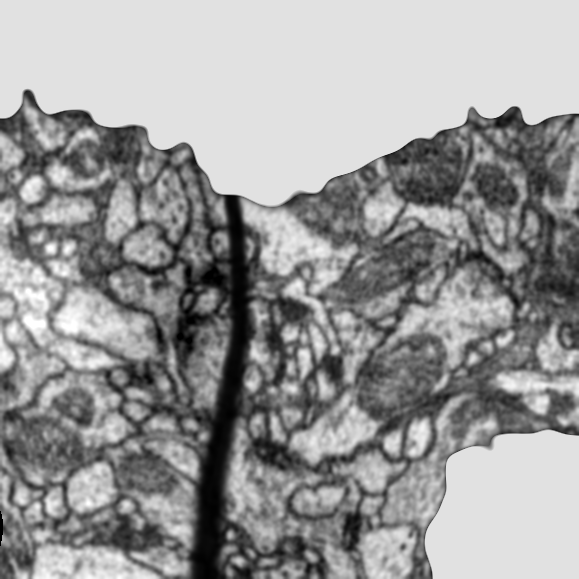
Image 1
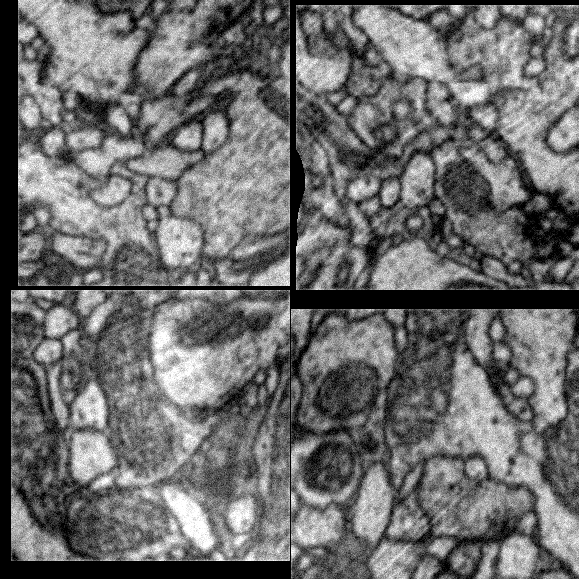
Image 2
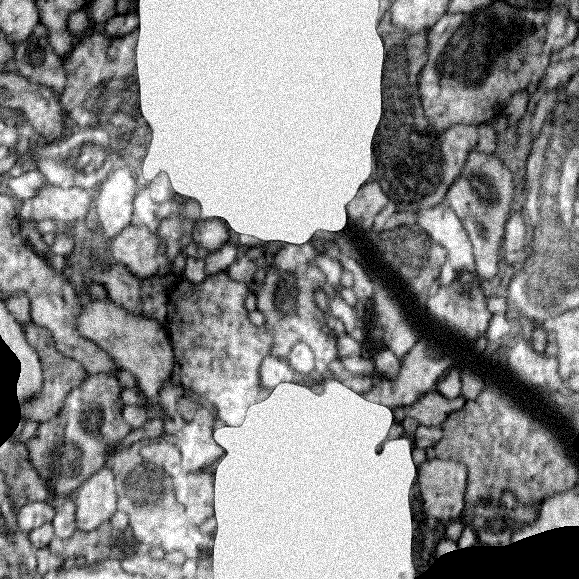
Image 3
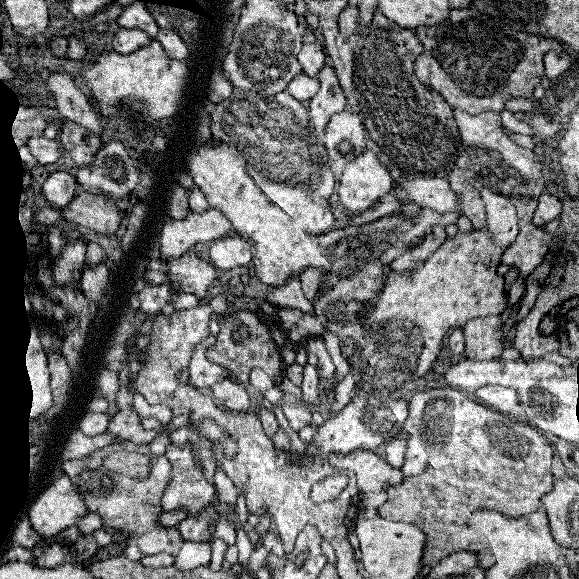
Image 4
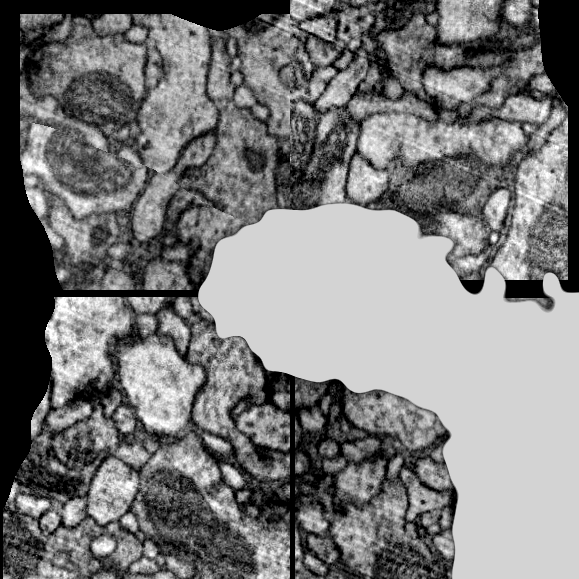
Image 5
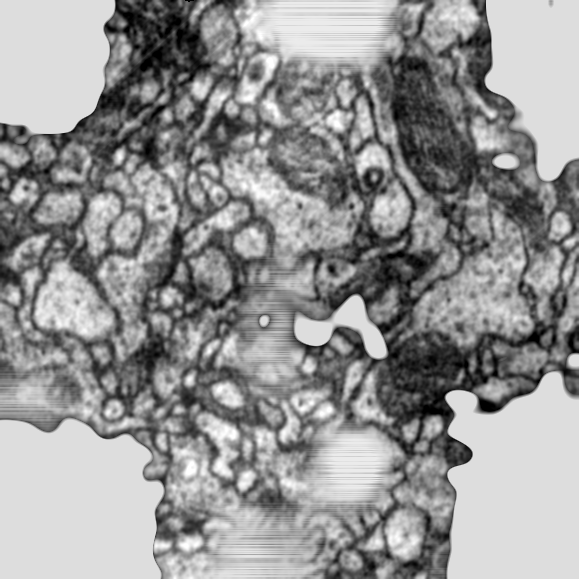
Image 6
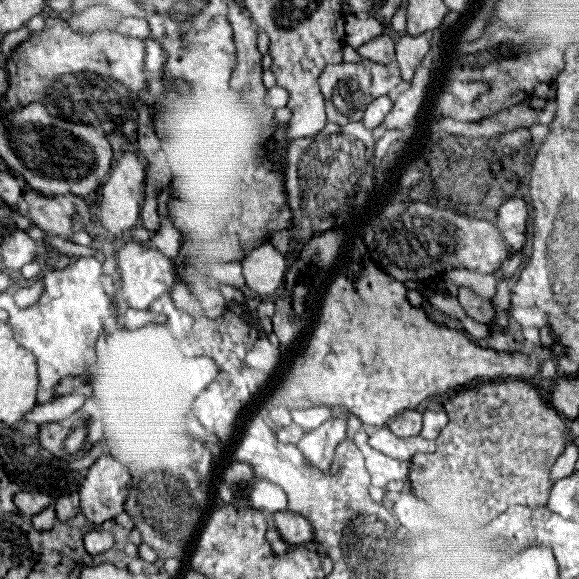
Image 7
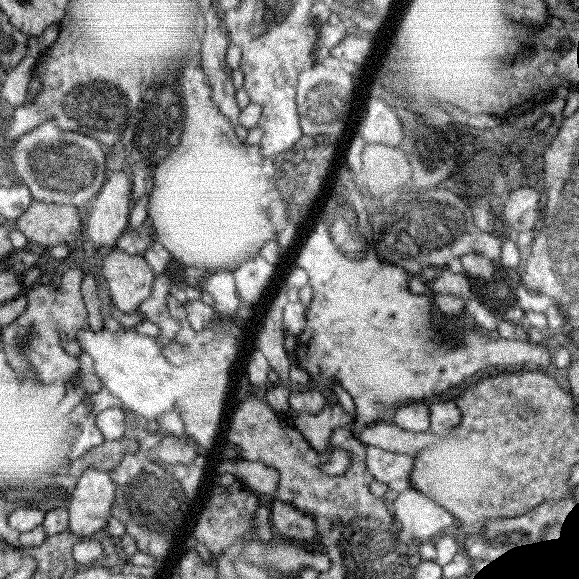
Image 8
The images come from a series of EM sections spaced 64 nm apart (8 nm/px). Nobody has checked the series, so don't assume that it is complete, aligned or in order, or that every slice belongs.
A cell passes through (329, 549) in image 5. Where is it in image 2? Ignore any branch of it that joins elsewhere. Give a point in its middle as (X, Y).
(84, 252)

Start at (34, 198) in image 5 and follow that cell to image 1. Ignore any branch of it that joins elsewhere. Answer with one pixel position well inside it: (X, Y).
(32, 192)

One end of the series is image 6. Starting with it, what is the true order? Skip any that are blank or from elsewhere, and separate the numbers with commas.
6, 4, 1, 3, 2, 8, 7, 5

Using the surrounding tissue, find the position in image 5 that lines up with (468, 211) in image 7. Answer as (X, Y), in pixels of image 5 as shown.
(456, 205)

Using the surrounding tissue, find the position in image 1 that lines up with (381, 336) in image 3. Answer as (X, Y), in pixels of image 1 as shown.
(326, 366)

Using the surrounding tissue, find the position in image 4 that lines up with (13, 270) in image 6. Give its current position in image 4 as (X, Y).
(58, 293)

